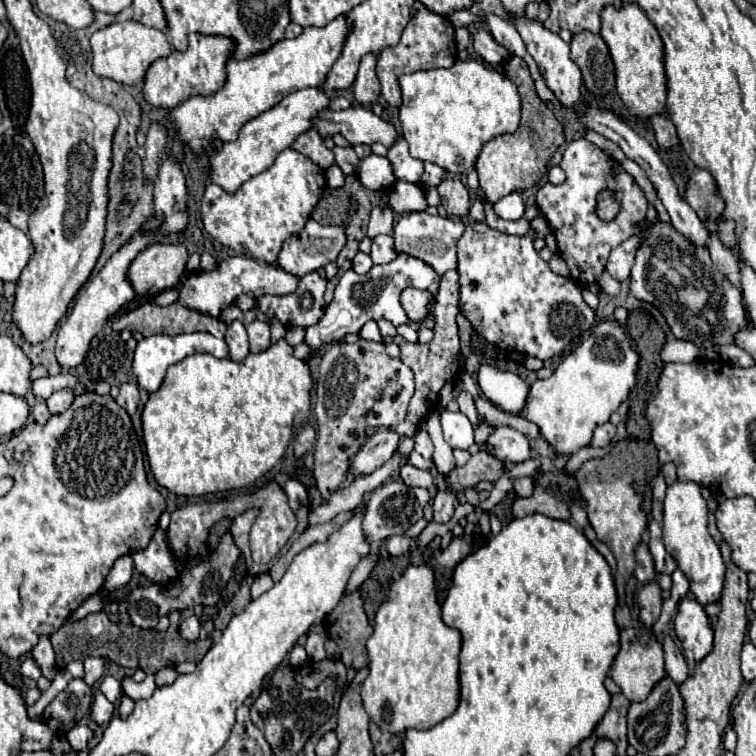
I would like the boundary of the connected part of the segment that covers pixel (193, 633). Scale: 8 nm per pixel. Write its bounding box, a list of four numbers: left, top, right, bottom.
[180,616,200,640]

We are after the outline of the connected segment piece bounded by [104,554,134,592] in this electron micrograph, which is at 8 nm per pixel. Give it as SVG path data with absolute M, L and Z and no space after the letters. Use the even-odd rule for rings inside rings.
M126 554L126 556L120 556L120 560L116 560L116 564L112 566L108 578L106 578L106 584L104 588L114 592L122 586L126 586L132 578L132 570L134 570L134 564L132 564L132 558Z

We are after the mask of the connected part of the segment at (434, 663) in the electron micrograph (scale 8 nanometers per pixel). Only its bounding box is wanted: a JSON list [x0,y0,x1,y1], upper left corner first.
[362,564,462,734]

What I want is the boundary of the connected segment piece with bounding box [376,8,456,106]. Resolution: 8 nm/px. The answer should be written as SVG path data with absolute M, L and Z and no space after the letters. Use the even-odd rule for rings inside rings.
M420 8L420 12L408 22L404 28L404 34L396 46L384 48L378 58L376 74L382 84L382 96L390 106L402 104L402 90L398 84L398 76L412 74L416 70L432 70L432 68L450 68L456 62L456 40L454 40L454 28L448 18L438 16L426 8Z

